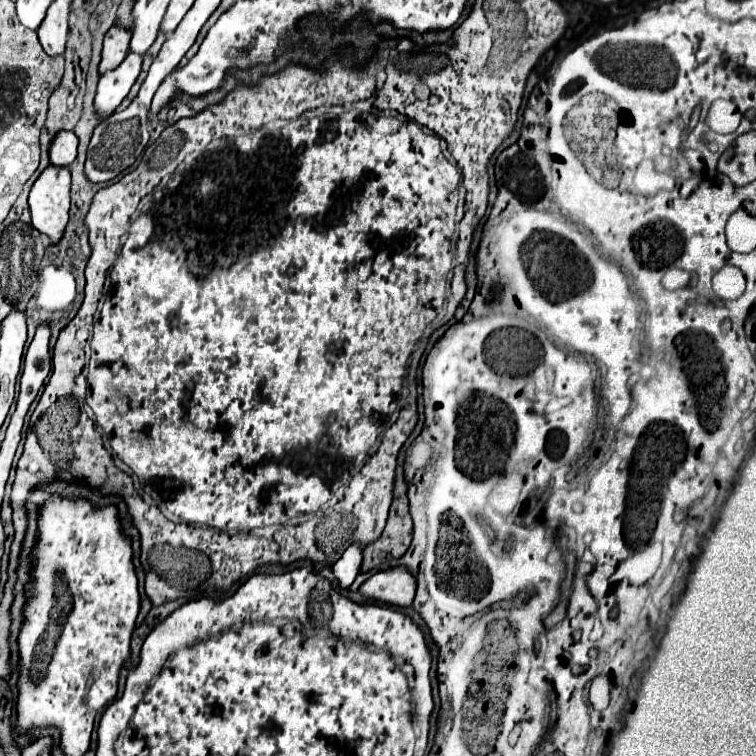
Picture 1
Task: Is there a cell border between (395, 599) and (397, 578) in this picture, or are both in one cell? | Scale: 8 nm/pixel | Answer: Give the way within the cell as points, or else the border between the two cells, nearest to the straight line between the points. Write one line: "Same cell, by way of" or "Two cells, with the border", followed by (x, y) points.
Same cell, by way of (396, 589)

